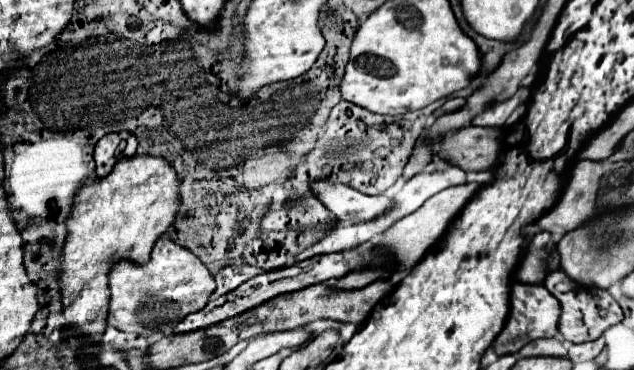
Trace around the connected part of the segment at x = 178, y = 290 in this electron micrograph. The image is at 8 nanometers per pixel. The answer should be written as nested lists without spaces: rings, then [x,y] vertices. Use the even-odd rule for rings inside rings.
[[[161,237],[153,251],[151,259],[145,265],[135,265],[129,261],[119,261],[109,275],[111,289],[111,305],[109,313],[129,311],[135,313],[143,305],[151,305],[155,301],[173,301],[179,305],[181,317],[203,309],[209,303],[209,295],[215,291],[215,279],[209,269],[195,257],[189,249],[173,243],[169,237]]]

